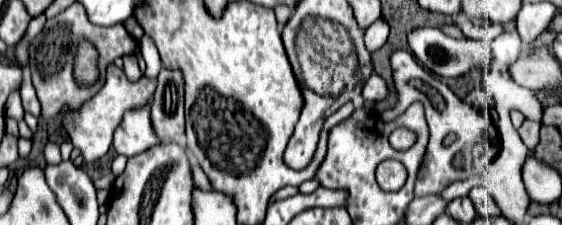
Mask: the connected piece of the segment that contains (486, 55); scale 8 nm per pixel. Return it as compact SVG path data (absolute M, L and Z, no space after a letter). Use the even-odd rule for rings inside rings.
M418 28L418 30L410 32L408 42L410 42L412 54L416 56L416 60L426 70L432 70L434 74L444 76L444 78L466 74L470 68L476 68L476 66L488 68L488 64L492 60L492 50L484 42L478 42L478 40L456 40L456 38L446 36L440 28Z

